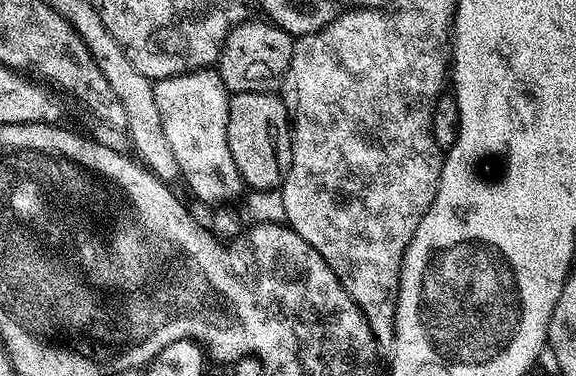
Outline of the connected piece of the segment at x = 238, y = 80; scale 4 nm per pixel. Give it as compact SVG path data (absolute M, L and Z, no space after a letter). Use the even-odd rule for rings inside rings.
M249 19L228 35L219 53L217 72L228 94L274 93L282 86L293 59L295 41L292 34L264 20Z

